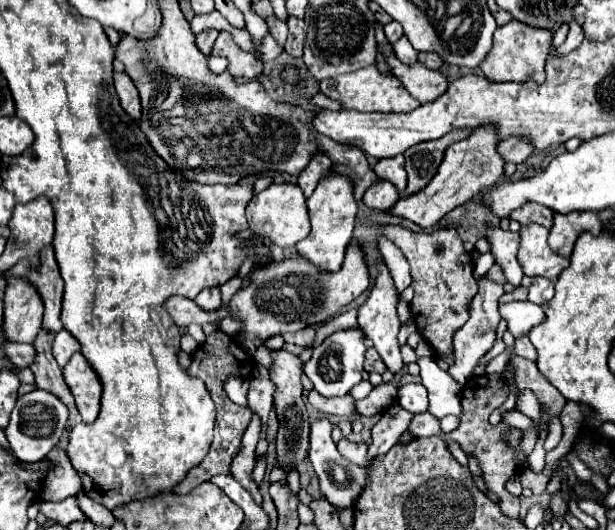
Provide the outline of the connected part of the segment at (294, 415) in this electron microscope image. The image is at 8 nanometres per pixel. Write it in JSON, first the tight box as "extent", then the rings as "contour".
{"extent":[270,351,310,471],"contour":[[[270,351],[272,357],[272,367],[270,367],[270,377],[276,383],[276,393],[274,393],[274,405],[280,421],[278,437],[276,437],[276,453],[278,453],[278,465],[286,471],[292,467],[298,467],[302,459],[308,455],[308,435],[310,435],[310,423],[306,415],[306,407],[302,401],[302,361],[300,357],[288,353],[288,351]]]}

